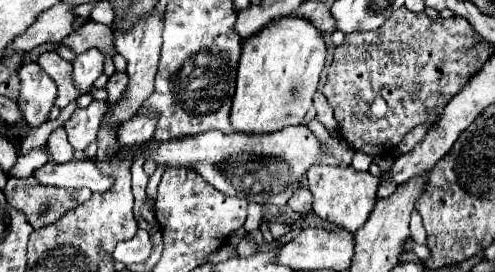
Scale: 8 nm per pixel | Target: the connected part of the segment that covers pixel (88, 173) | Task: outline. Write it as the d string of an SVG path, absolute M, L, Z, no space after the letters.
M67 161L63 165L45 163L33 175L43 185L53 185L63 189L89 187L93 193L109 191L109 187L113 185L113 177L103 175L91 161Z

